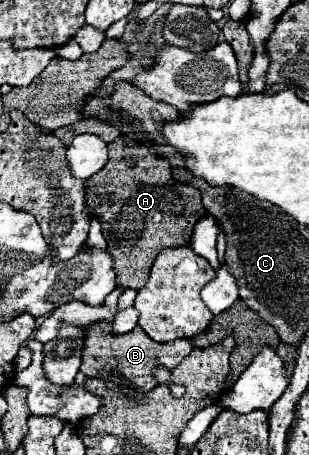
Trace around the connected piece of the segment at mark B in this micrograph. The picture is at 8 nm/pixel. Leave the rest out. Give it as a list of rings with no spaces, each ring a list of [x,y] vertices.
[[[98,321],[94,325],[86,327],[86,345],[84,345],[84,363],[80,371],[86,377],[96,379],[112,379],[112,381],[124,381],[130,389],[136,389],[140,393],[146,393],[158,385],[158,379],[154,377],[156,365],[166,367],[168,371],[176,369],[192,351],[192,345],[188,339],[176,339],[172,343],[156,343],[152,341],[142,327],[132,329],[130,333],[112,333],[112,327],[106,321]]]

